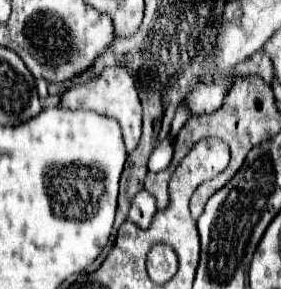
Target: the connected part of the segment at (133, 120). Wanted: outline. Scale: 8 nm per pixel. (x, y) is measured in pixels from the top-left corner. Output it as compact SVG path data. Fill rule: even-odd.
M124 66L106 68L98 80L70 88L68 92L64 92L64 96L60 100L60 108L64 108L64 110L92 110L102 116L110 116L110 118L118 120L118 124L122 128L126 150L132 152L138 146L140 130L142 130L142 108L140 108L138 90L136 90L130 68L124 68Z

